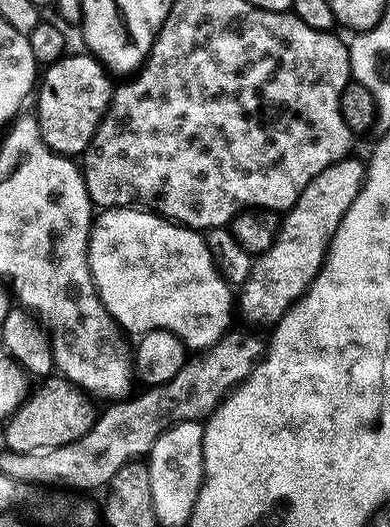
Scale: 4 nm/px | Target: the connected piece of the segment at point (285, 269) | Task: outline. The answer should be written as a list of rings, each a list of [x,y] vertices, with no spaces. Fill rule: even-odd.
[[[346,157],[323,169],[319,177],[315,177],[301,190],[295,205],[284,212],[277,239],[271,249],[254,258],[249,280],[240,284],[240,318],[242,315],[249,323],[272,328],[311,286],[313,278],[325,262],[325,252],[329,249],[334,233],[339,229],[347,209],[351,209],[365,181],[366,164],[353,158]]]

